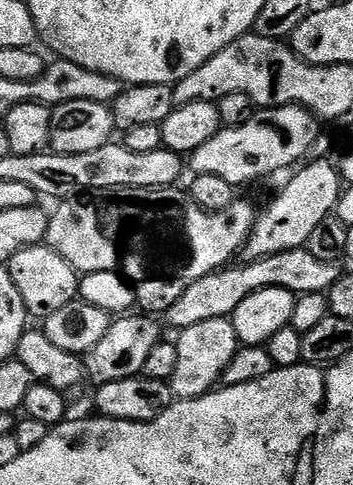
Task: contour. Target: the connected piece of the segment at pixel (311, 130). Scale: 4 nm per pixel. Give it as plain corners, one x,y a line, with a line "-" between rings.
304,107
259,109
254,112
251,120
240,127
224,126
222,131
209,137
209,141
205,141
201,149
192,151
189,156
189,171
192,176
221,177
221,181
229,181
231,187
242,189
254,179
263,179
274,171
285,170
286,167
294,168
300,161
306,160
309,149
319,134
320,120

